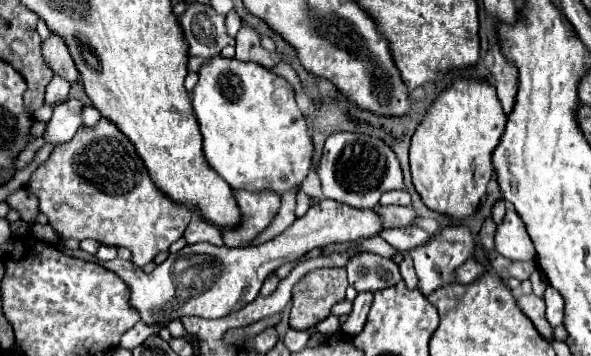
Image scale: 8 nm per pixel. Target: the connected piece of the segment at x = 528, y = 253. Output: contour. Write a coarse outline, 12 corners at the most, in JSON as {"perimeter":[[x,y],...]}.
{"perimeter":[[510,204],[496,230],[496,252],[534,260],[526,226]]}

